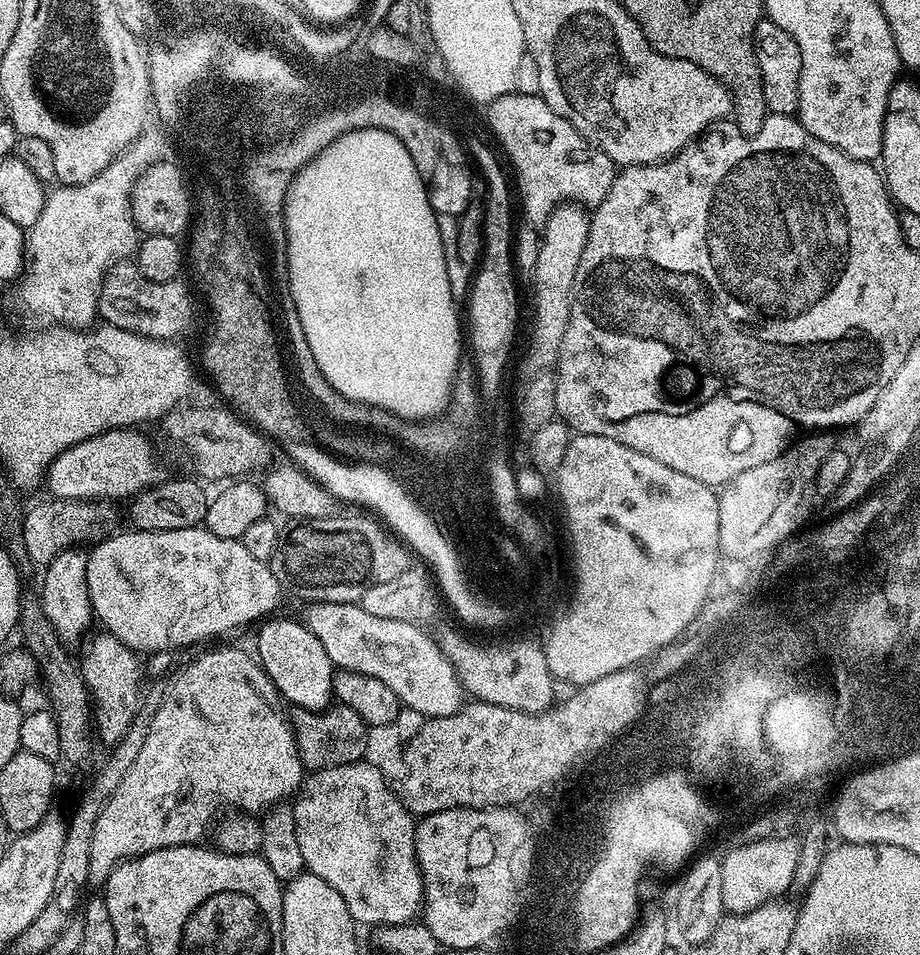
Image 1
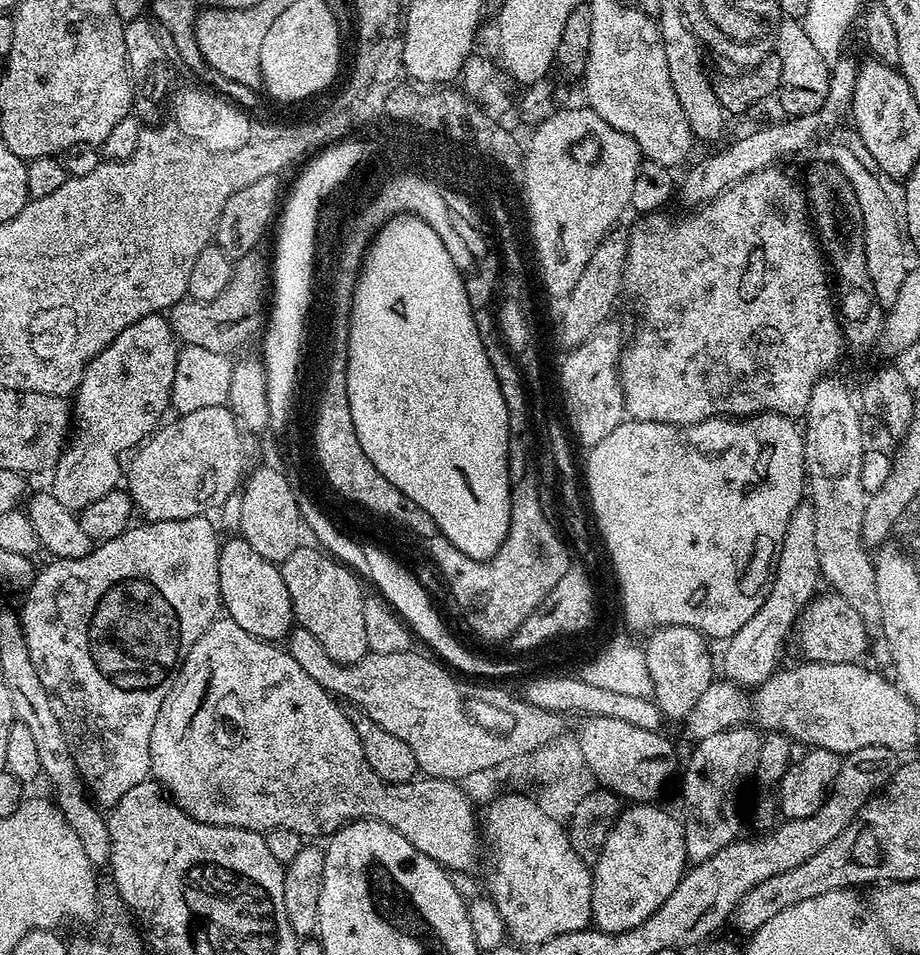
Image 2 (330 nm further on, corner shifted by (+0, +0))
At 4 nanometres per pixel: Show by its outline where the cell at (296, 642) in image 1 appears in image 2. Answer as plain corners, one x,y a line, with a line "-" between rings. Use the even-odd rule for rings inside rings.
243,538
225,539
220,545
220,598
227,615
242,630
259,640
280,642
294,627
292,603
279,567
262,558

